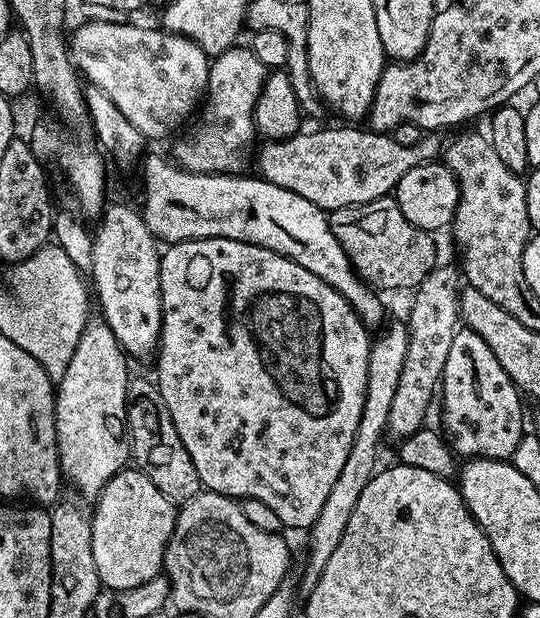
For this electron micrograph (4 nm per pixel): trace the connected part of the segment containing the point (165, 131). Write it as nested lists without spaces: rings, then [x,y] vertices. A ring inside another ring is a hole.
[[[90,20],[80,24],[73,34],[71,31],[68,40],[69,54],[79,73],[91,85],[102,88],[145,139],[152,141],[168,135],[171,137],[193,115],[207,91],[211,66],[209,55],[188,37],[160,28],[144,28],[134,25],[134,22],[124,24]]]

